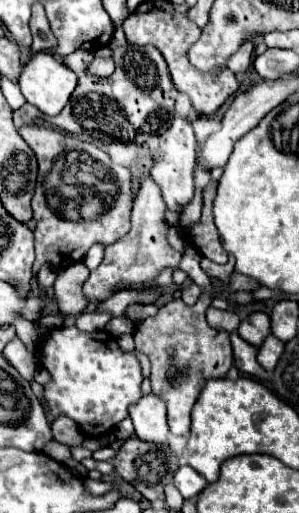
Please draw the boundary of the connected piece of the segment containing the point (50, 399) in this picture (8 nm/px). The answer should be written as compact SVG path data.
M77 326L53 328L41 338L41 344L37 346L37 358L51 376L51 380L43 386L43 402L47 404L45 414L49 422L53 422L57 416L69 416L71 420L75 420L81 432L89 438L99 438L109 434L115 428L115 424L119 424L123 418L129 416L129 410L127 410L129 404L141 398L143 374L141 374L141 364L135 352L121 350L113 334L105 330L97 330L89 334L89 332L77 330Z

